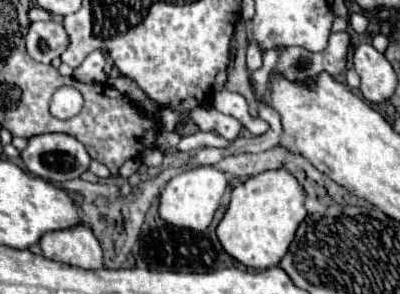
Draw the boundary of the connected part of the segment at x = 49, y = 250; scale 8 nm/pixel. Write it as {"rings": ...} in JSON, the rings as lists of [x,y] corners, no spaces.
{"rings":[[[85,224],[69,230],[47,232],[39,246],[43,256],[49,260],[59,260],[63,264],[73,264],[85,270],[103,268],[103,252],[99,240]]]}

